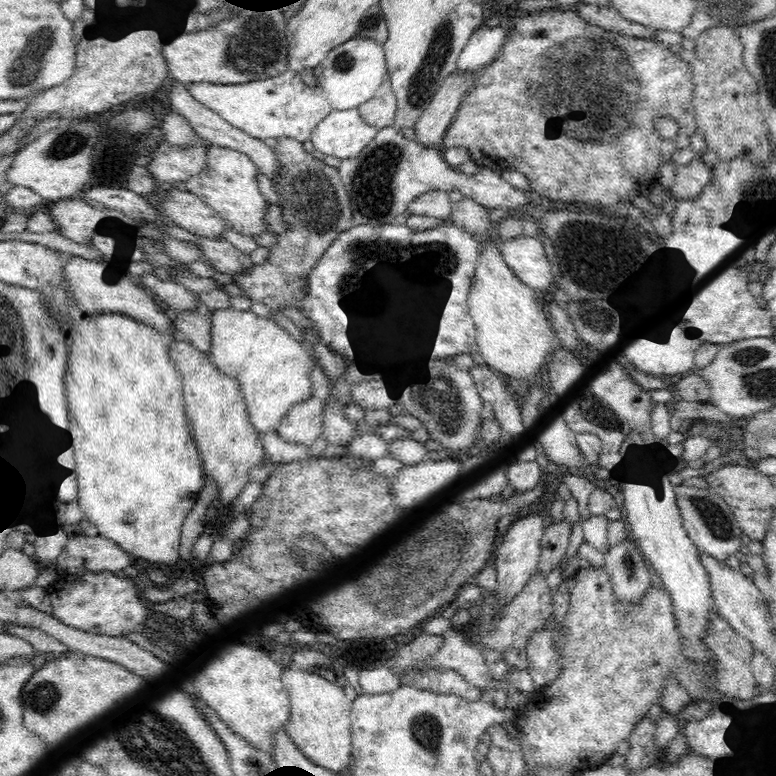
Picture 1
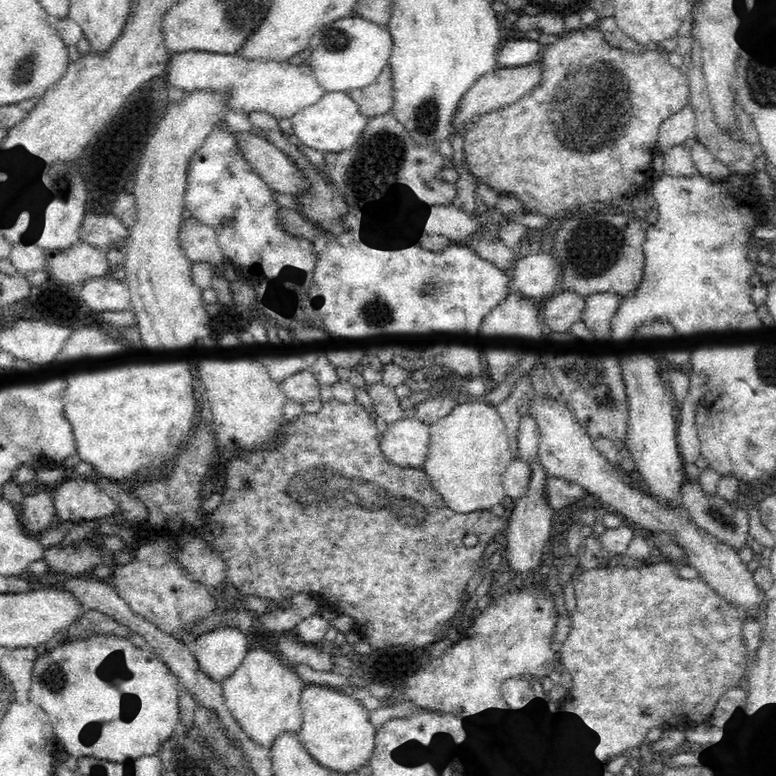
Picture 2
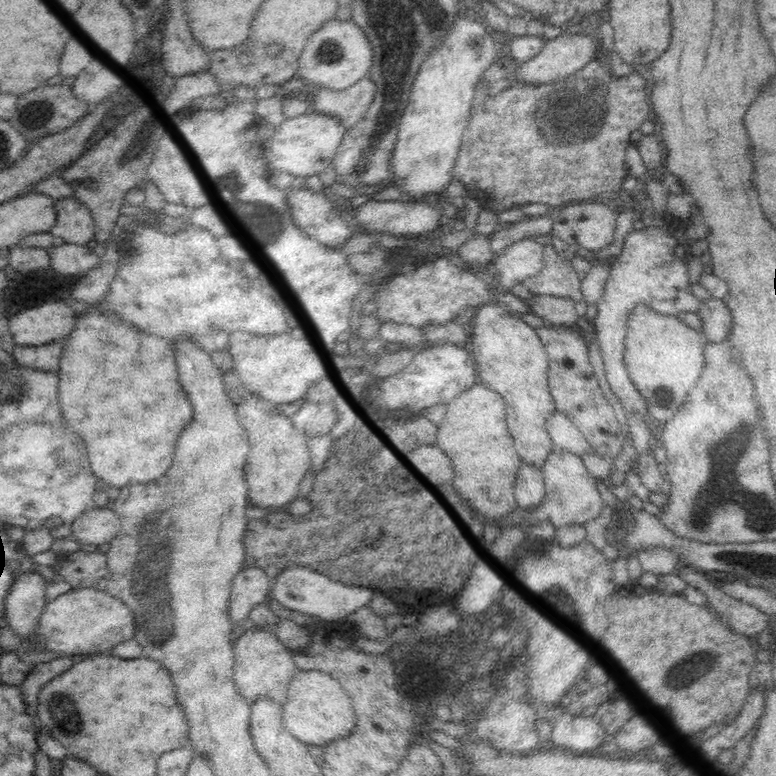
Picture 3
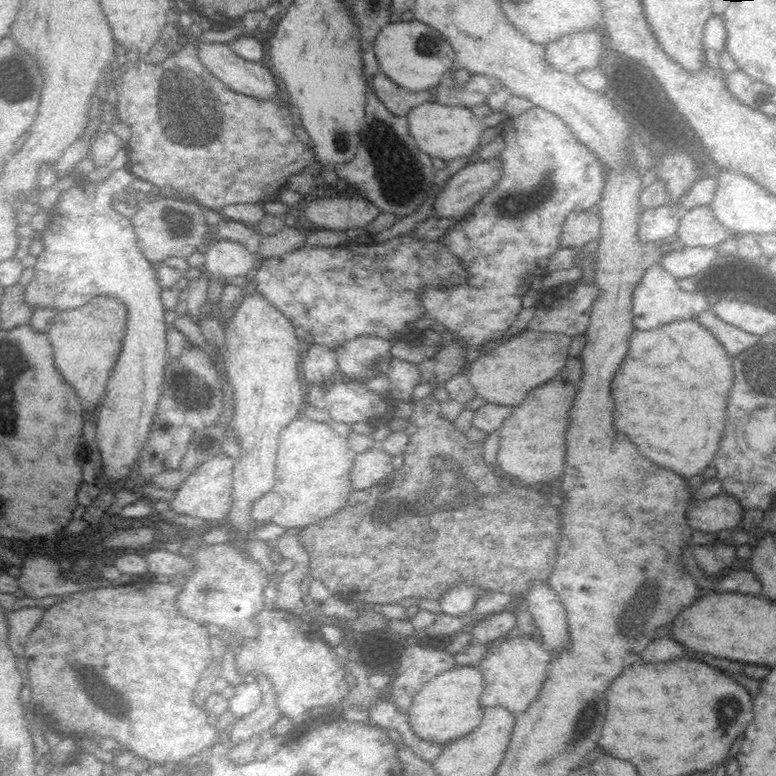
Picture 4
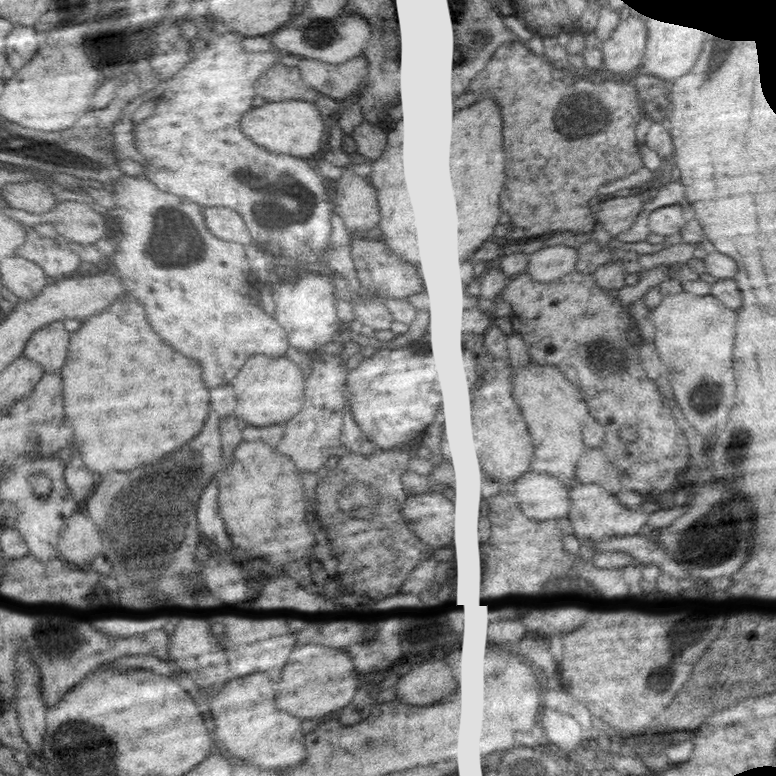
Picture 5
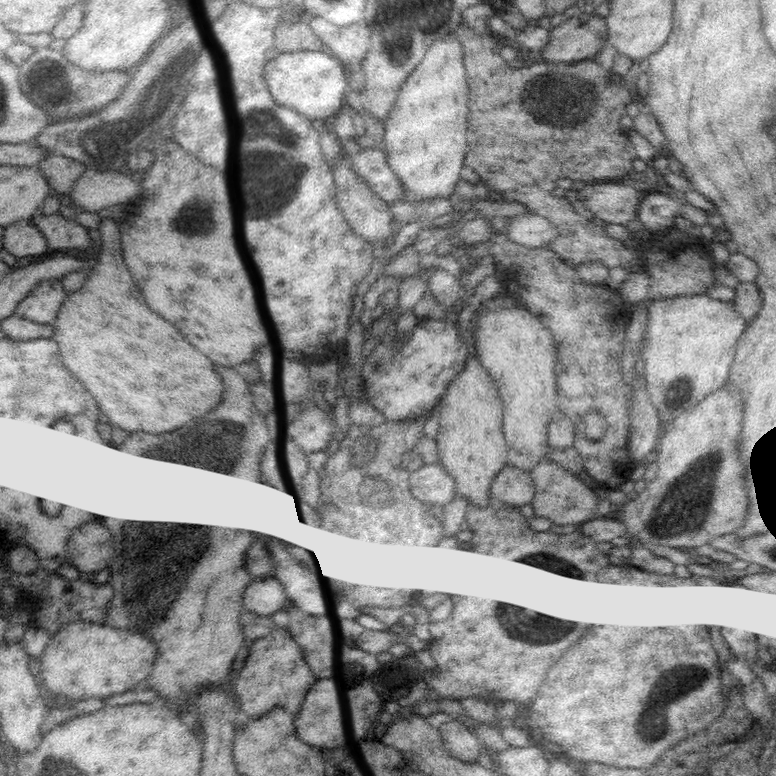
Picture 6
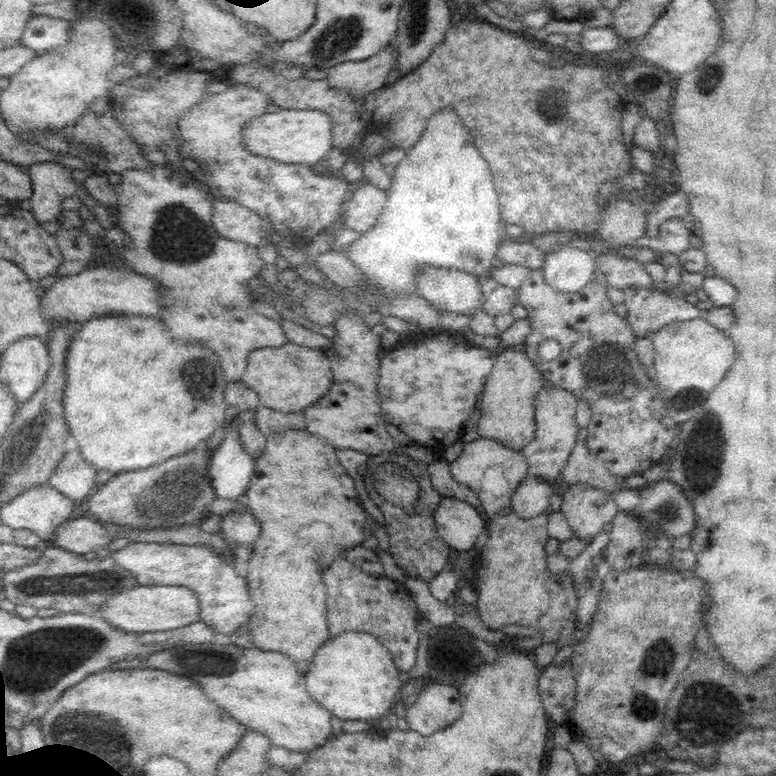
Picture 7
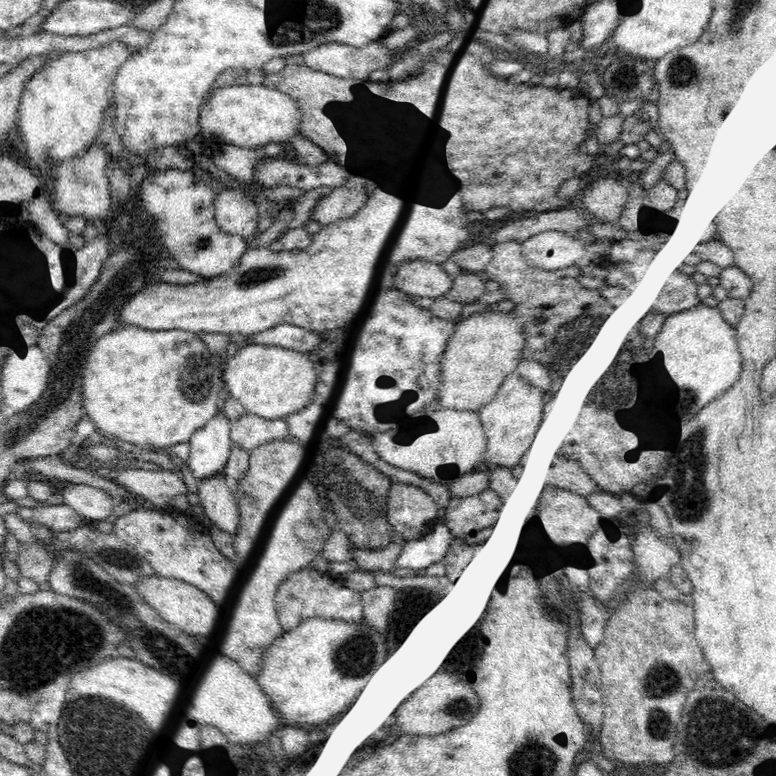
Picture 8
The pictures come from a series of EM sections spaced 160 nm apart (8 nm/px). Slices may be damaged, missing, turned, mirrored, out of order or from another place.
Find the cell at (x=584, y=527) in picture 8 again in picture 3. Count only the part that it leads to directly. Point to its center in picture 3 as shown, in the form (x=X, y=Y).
(x=571, y=490)

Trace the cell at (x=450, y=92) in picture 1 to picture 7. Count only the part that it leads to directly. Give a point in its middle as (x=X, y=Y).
(x=637, y=12)

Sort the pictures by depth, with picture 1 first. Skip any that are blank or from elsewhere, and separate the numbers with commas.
1, 2, 4, 3, 6, 5, 7, 8

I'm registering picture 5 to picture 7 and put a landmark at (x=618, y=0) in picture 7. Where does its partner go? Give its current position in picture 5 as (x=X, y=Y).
(x=627, y=14)

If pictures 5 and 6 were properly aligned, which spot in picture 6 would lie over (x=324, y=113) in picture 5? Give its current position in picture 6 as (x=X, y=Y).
(x=330, y=70)

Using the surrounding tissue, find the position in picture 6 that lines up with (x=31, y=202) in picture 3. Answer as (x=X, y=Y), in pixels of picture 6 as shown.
(x=34, y=168)

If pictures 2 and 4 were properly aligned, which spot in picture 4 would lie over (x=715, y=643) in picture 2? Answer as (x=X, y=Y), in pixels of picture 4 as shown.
(x=56, y=657)

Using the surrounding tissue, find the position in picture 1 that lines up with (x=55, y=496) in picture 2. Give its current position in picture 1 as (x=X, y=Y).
(x=65, y=553)

